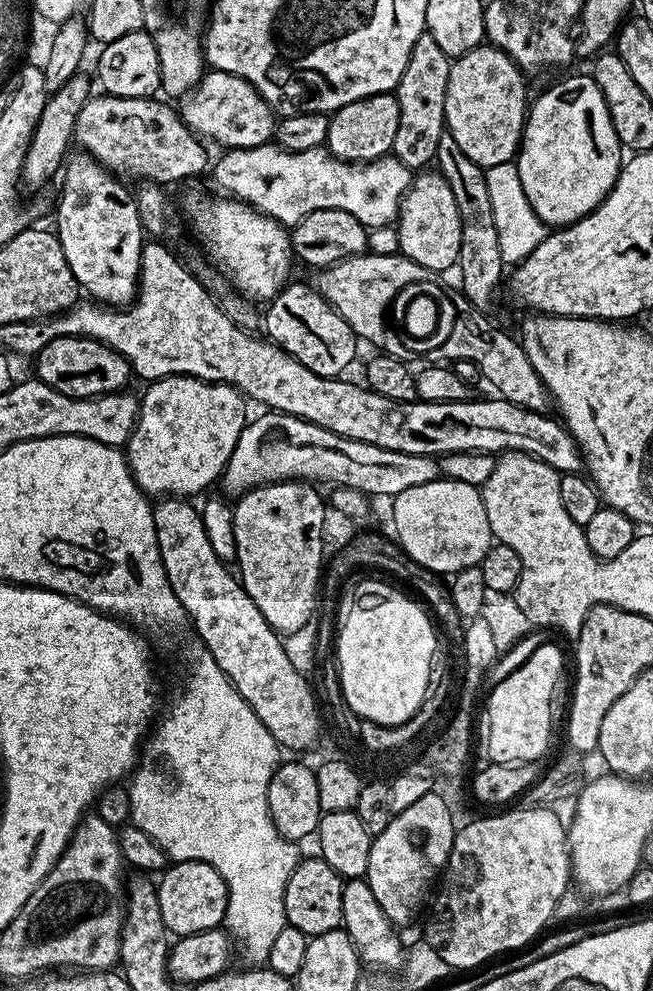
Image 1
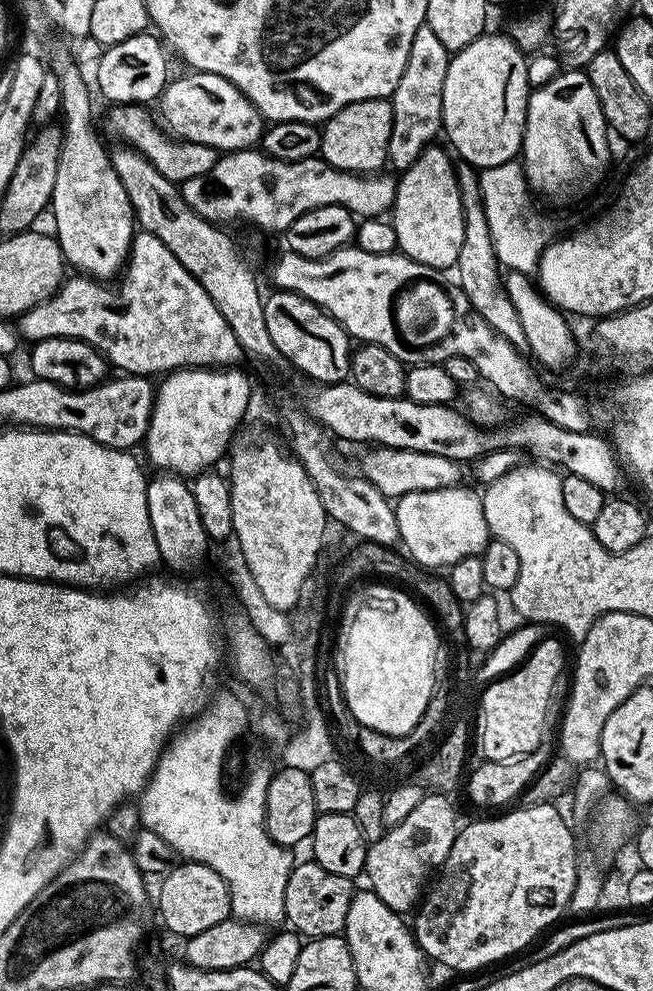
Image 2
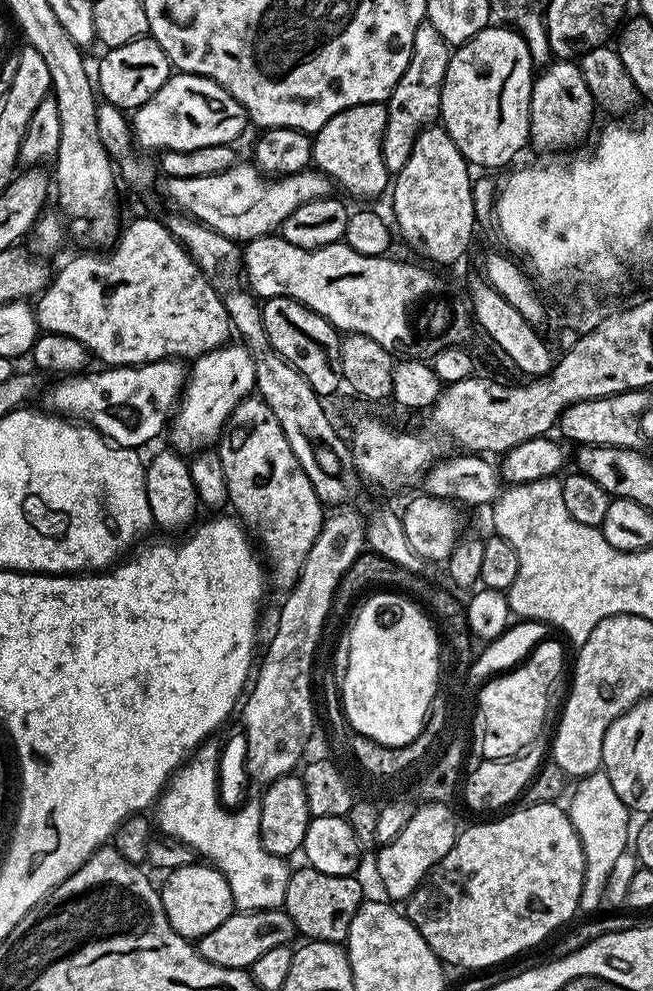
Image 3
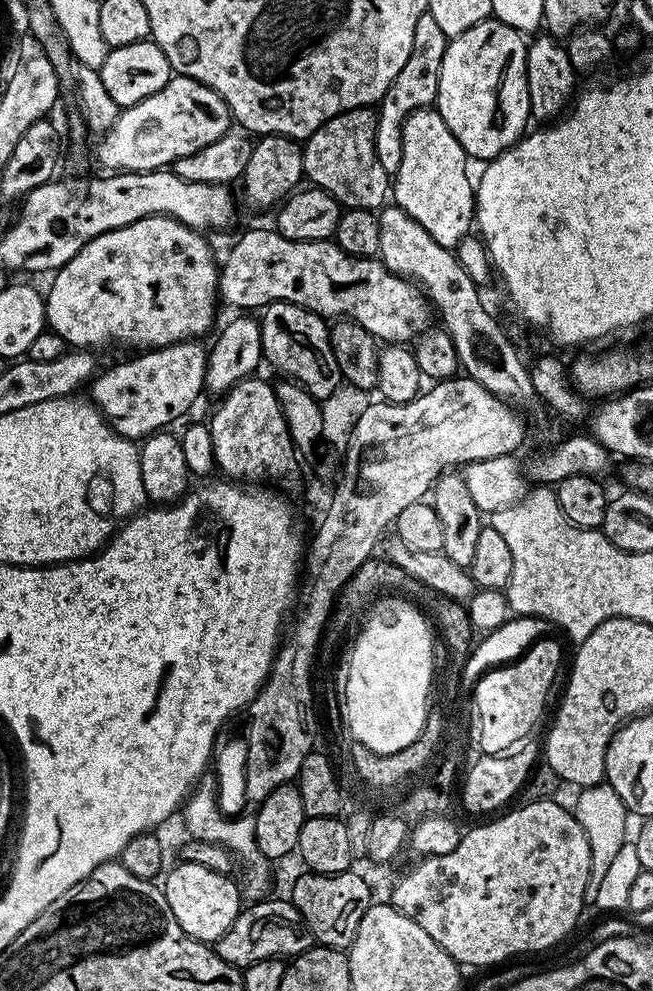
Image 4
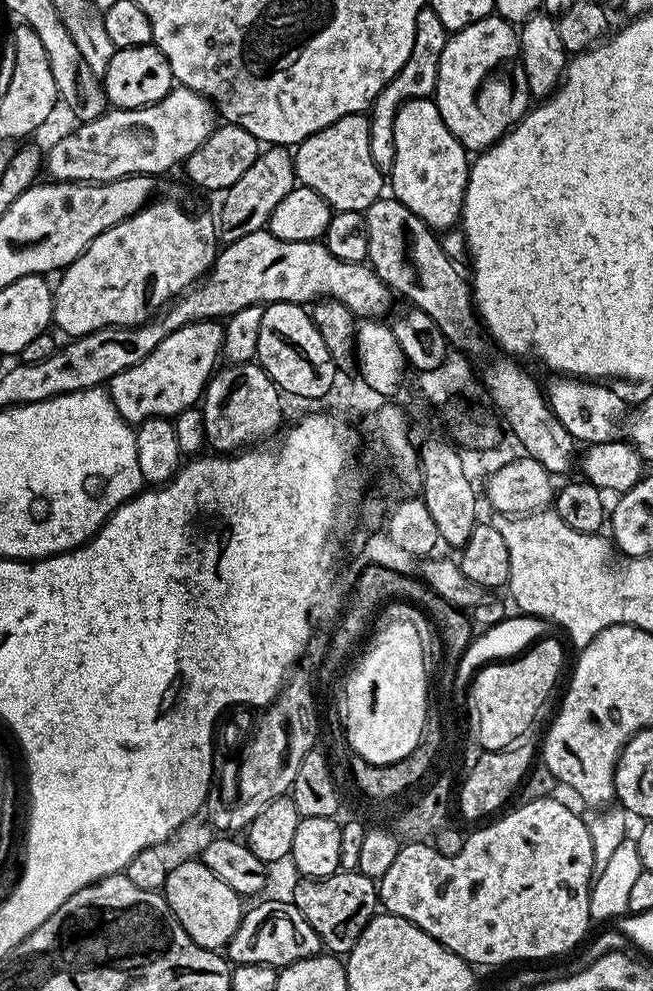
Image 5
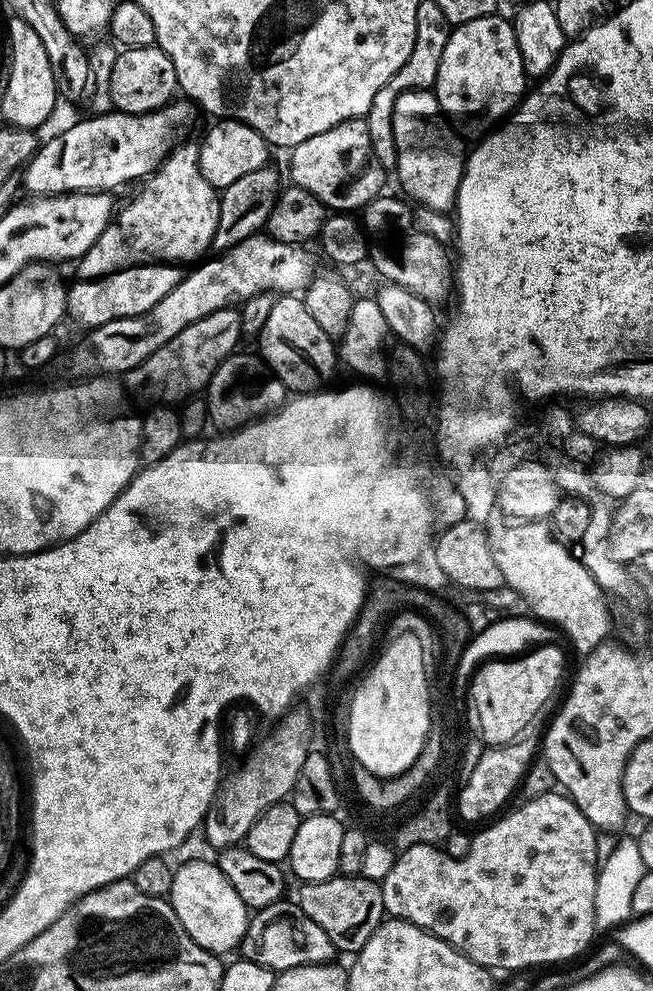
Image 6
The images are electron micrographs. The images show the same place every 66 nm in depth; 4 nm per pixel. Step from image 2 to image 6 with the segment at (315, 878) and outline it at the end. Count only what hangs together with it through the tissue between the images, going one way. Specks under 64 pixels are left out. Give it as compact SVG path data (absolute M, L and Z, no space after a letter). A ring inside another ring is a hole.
M331 876L329 880L314 882L313 884L301 883L300 889L294 896L295 903L310 918L310 922L322 926L326 938L336 947L337 953L349 952L355 954L366 946L370 934L385 919L384 899L380 893L380 884L368 880L365 876Z

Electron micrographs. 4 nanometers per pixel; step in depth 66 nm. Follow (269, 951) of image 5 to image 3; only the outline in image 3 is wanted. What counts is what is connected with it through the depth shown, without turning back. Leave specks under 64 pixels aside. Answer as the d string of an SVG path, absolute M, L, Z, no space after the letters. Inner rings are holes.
M278 908L270 910L258 910L257 912L233 911L231 916L222 922L222 926L210 930L210 934L202 934L195 941L198 954L206 958L206 962L214 962L214 966L226 966L227 968L251 969L262 954L274 950L283 944L291 945L292 939L297 939L298 933L290 914Z

